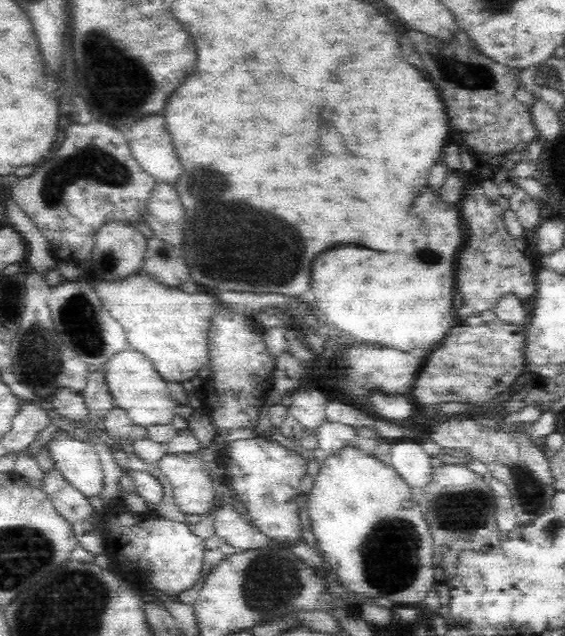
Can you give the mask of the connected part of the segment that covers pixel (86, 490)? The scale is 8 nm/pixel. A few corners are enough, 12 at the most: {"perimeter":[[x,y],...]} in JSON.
{"perimeter":[[59,430],[54,464],[85,496],[102,496],[100,456]]}

